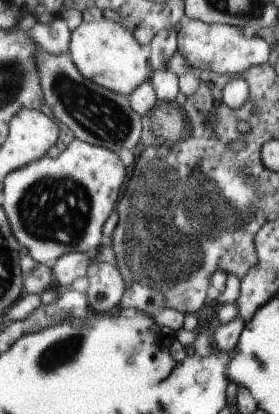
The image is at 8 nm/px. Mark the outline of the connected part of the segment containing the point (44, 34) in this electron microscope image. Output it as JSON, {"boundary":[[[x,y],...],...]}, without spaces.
{"boundary":[[[63,16],[57,17],[51,24],[38,23],[33,29],[25,30],[40,45],[41,49],[52,54],[69,54],[74,31]]]}

